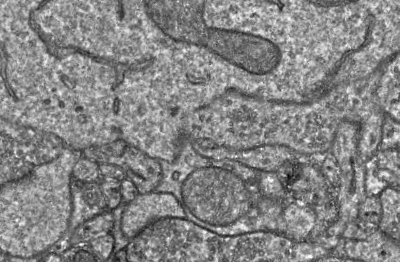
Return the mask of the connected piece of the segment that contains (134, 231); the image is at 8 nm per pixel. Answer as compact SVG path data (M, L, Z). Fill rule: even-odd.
M152 191L137 196L123 210L121 228L132 239L148 225L163 218L185 219L184 209L171 193Z

